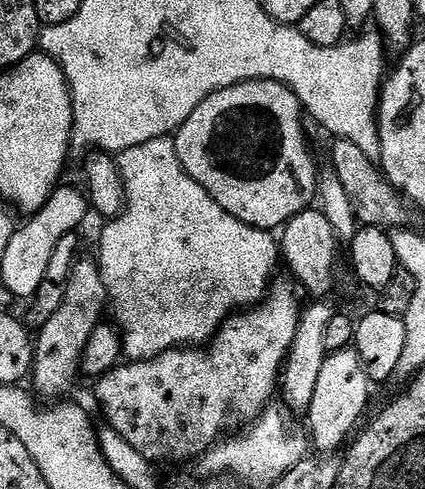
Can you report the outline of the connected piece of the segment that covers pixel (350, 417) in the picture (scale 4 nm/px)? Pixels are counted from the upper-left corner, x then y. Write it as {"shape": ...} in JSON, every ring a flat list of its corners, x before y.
{"shape":[[355,347,327,353,318,370,318,386,314,386,314,398,306,413,308,424,312,427,310,440,313,445,316,443,320,448,336,448,357,431,356,422,368,406,368,387,368,372]]}

